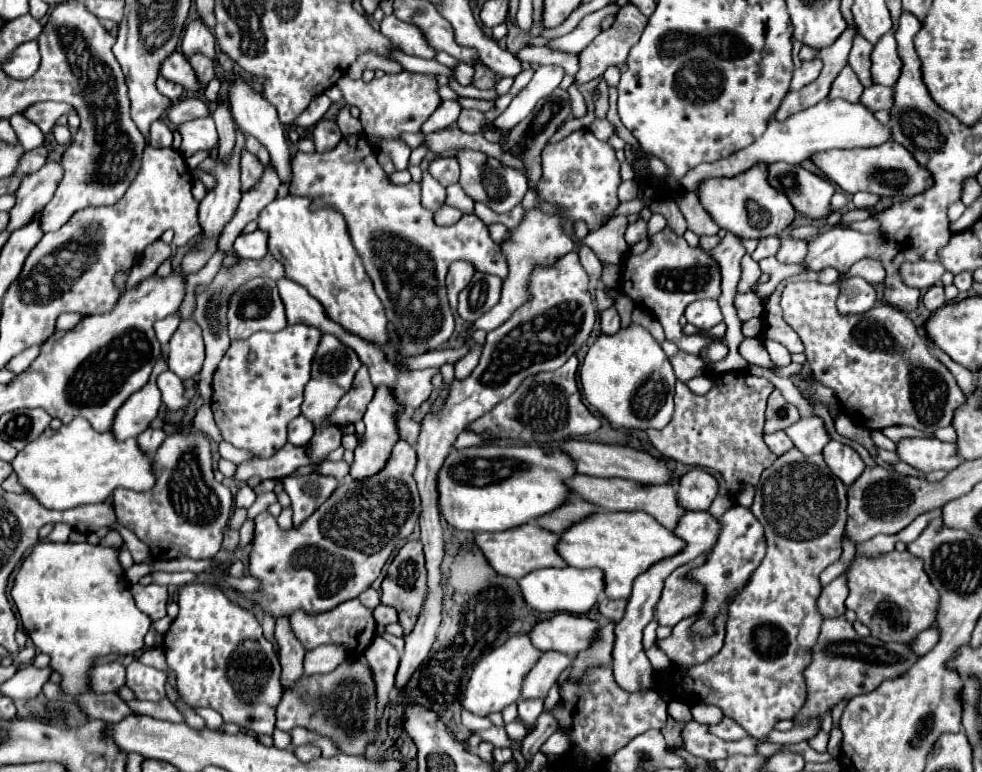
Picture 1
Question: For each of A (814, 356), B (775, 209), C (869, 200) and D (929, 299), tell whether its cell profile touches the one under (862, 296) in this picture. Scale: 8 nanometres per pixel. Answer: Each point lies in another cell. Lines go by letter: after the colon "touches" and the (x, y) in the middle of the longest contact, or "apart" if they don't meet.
A: touches (850, 314)
B: apart
C: apart
D: apart

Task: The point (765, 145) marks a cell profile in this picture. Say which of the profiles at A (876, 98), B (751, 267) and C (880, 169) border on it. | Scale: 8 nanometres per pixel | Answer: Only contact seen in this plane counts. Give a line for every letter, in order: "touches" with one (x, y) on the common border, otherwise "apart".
A: touches (866, 107)
B: apart
C: touches (849, 148)

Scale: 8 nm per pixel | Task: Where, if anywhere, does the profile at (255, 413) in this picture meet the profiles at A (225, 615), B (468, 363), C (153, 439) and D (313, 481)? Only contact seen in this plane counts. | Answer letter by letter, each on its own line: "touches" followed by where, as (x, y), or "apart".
A: apart
B: apart
C: apart
D: apart

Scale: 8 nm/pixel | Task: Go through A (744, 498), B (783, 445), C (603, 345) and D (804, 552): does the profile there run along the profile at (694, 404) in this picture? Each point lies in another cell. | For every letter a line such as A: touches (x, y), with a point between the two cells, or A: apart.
A: touches (744, 489)
B: touches (768, 447)
C: touches (672, 414)
D: touches (764, 469)

